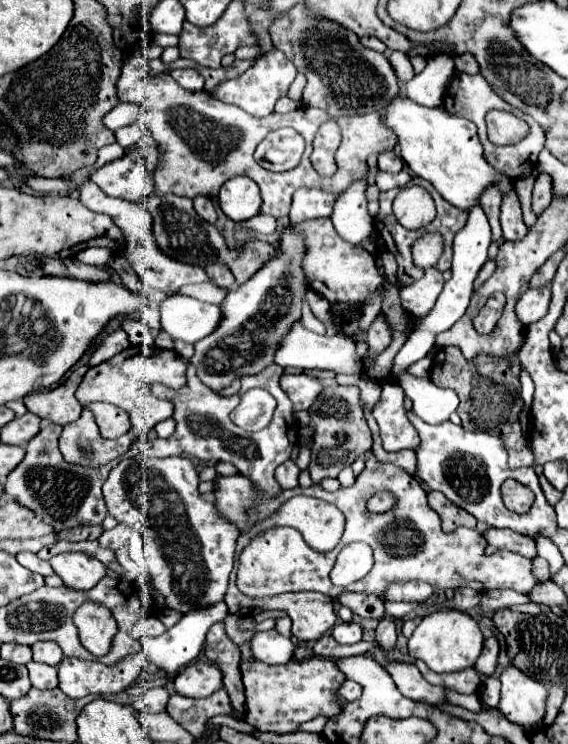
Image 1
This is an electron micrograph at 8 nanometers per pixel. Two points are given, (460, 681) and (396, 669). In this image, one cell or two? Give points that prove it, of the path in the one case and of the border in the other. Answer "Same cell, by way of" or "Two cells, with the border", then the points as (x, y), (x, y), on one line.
Two cells, with the border (415, 663), (415, 666), (417, 666), (419, 672), (421, 672), (423, 678), (427, 680), (428, 683), (446, 689)

